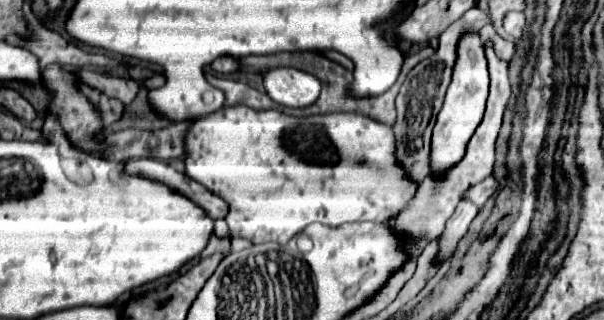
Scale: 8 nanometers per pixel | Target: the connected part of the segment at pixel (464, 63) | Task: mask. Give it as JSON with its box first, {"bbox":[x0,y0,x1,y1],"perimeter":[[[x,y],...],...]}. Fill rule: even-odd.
{"bbox":[431,32,489,174],"perimeter":[[[465,32],[459,38],[453,80],[447,90],[445,104],[437,116],[437,124],[433,128],[433,138],[431,138],[431,168],[435,174],[441,174],[443,170],[447,170],[449,166],[457,164],[463,158],[465,146],[483,118],[487,90],[489,90],[489,70],[483,46],[485,44],[479,32]]]}

